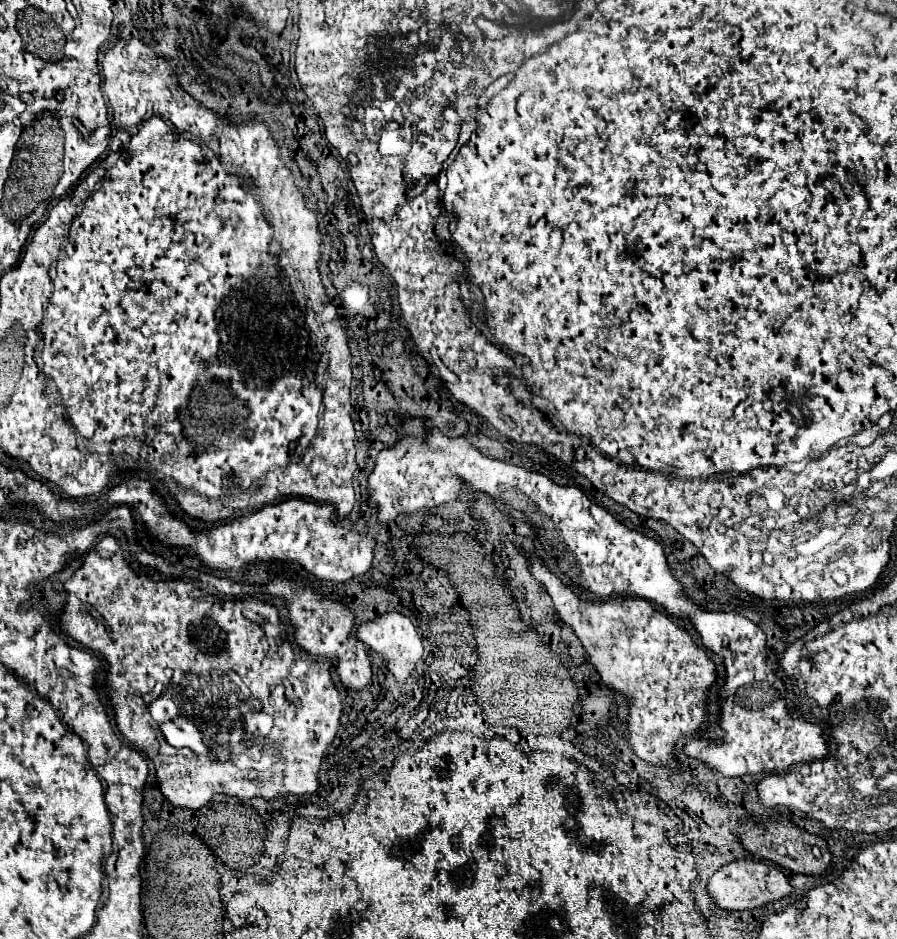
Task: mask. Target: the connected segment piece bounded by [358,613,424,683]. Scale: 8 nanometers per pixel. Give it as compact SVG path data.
M384 613L384 615L376 615L374 621L362 623L358 629L358 639L366 643L374 653L382 655L382 659L386 661L388 669L394 673L398 683L404 683L408 679L408 675L414 669L414 663L422 657L422 651L424 651L422 639L418 637L416 627L402 613Z

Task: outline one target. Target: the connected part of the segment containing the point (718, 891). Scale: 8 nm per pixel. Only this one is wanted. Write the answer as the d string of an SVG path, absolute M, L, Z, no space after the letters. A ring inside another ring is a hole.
M738 859L734 863L728 865L730 869L720 869L716 871L710 881L708 881L708 893L716 899L718 907L728 909L728 911L736 911L736 909L756 909L760 905L766 905L774 899L782 899L790 893L792 885L788 881L786 875L782 875L780 869L776 869L774 865L762 863L762 861L744 861Z

